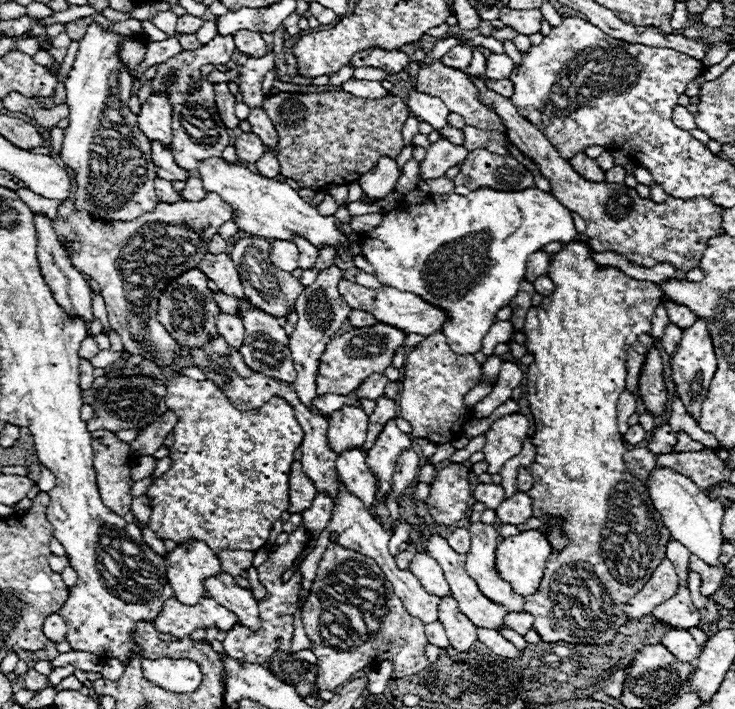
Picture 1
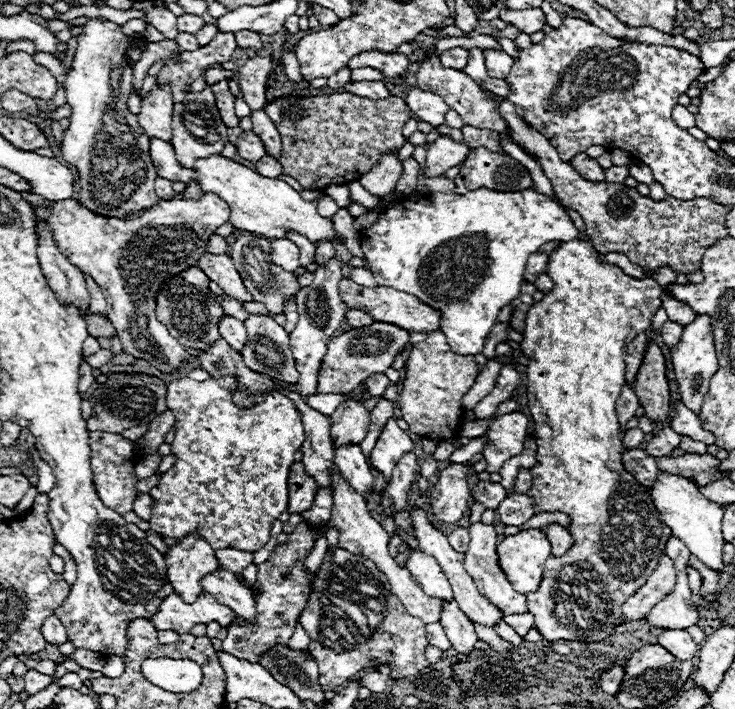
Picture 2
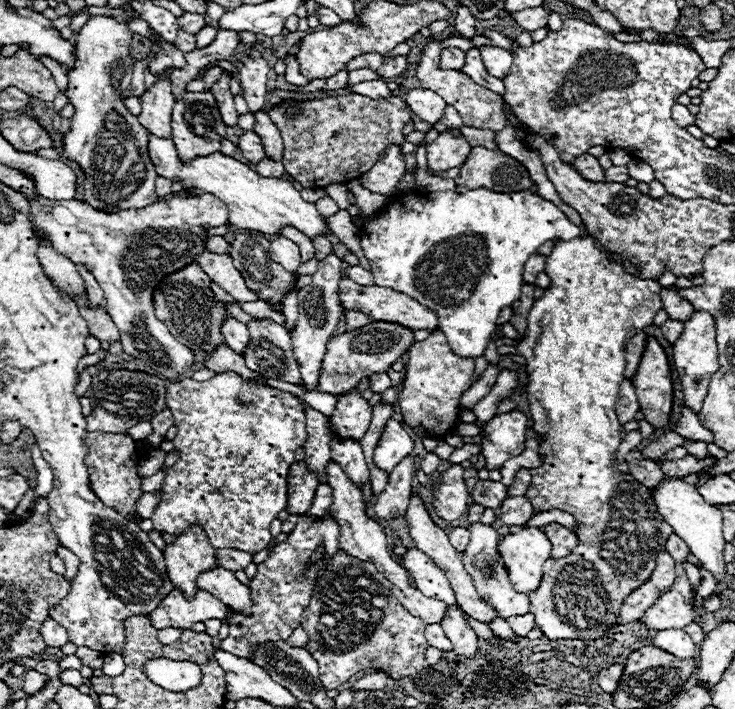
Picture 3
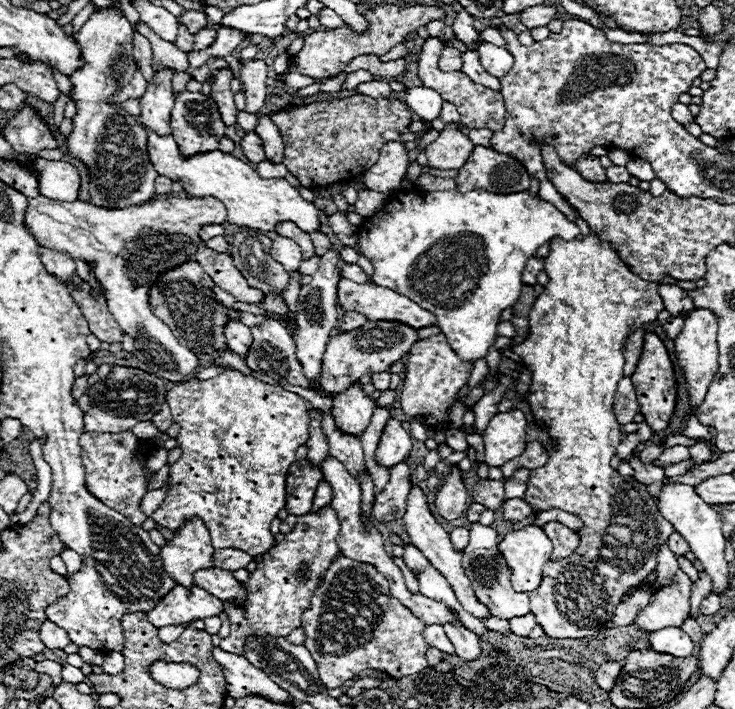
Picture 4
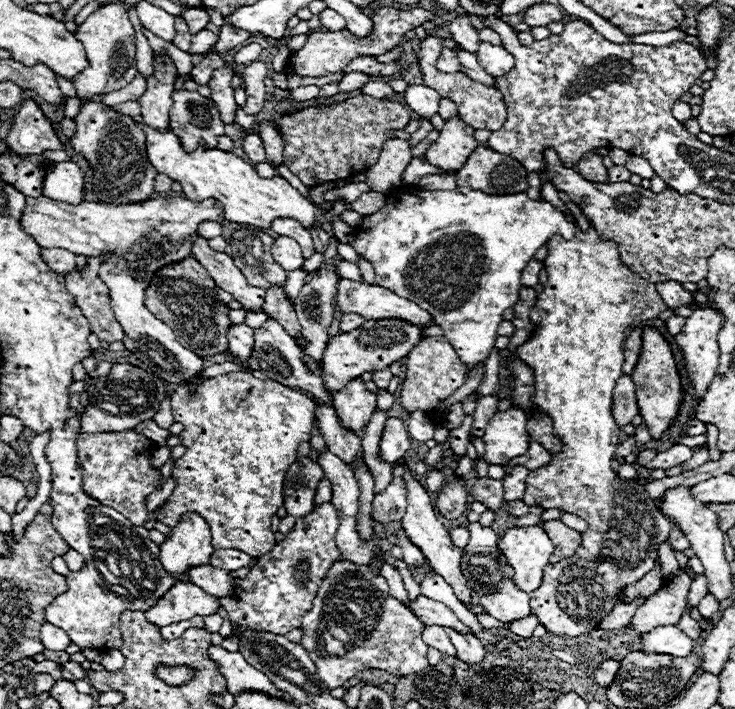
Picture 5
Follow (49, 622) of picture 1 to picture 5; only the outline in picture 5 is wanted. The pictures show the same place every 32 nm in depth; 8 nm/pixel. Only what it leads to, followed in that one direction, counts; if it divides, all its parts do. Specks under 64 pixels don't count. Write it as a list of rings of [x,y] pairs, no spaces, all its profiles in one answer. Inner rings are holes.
[[[46,622],[46,624],[42,626],[42,630],[40,630],[40,638],[42,638],[44,648],[54,650],[54,652],[58,652],[58,650],[66,650],[66,646],[70,644],[68,634],[66,634],[64,630],[60,630],[58,626],[48,624],[48,622]]]

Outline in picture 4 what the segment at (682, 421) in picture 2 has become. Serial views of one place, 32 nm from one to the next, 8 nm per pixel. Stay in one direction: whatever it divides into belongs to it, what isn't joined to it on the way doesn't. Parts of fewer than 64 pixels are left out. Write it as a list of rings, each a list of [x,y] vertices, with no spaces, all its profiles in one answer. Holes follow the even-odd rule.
[[[690,416],[690,418],[688,418],[688,426],[684,428],[682,434],[688,436],[688,438],[704,438],[704,440],[710,440],[708,428],[702,426],[702,422],[698,422],[696,416]]]

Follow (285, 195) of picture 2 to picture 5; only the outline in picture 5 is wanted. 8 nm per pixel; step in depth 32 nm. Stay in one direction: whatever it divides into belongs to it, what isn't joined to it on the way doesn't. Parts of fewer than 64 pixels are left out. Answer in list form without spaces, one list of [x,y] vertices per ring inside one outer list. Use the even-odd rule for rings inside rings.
[[[136,120],[136,124],[142,126],[146,134],[146,150],[152,166],[158,172],[168,174],[174,182],[180,182],[186,198],[192,198],[194,202],[214,198],[222,204],[226,220],[236,224],[252,224],[262,230],[268,230],[274,218],[294,218],[310,230],[316,226],[318,208],[308,202],[296,188],[292,188],[284,178],[262,178],[256,174],[254,166],[244,162],[240,156],[218,148],[204,148],[204,142],[198,144],[198,150],[186,152],[174,130],[158,132],[150,126],[144,126],[144,122],[140,120]]]

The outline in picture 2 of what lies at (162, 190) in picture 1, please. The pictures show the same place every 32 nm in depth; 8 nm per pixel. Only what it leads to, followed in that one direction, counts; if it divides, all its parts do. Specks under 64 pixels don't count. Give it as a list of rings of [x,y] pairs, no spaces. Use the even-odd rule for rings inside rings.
[[[156,178],[156,194],[162,200],[172,200],[176,196],[176,192],[172,190],[172,182],[166,178]]]

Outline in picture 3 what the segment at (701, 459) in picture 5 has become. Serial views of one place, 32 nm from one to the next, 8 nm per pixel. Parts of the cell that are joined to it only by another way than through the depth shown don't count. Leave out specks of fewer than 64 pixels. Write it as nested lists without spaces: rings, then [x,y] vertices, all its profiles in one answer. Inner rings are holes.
[[[688,442],[688,444],[684,444],[684,448],[686,448],[690,454],[694,454],[696,458],[708,458],[708,456],[710,456],[706,442]]]

